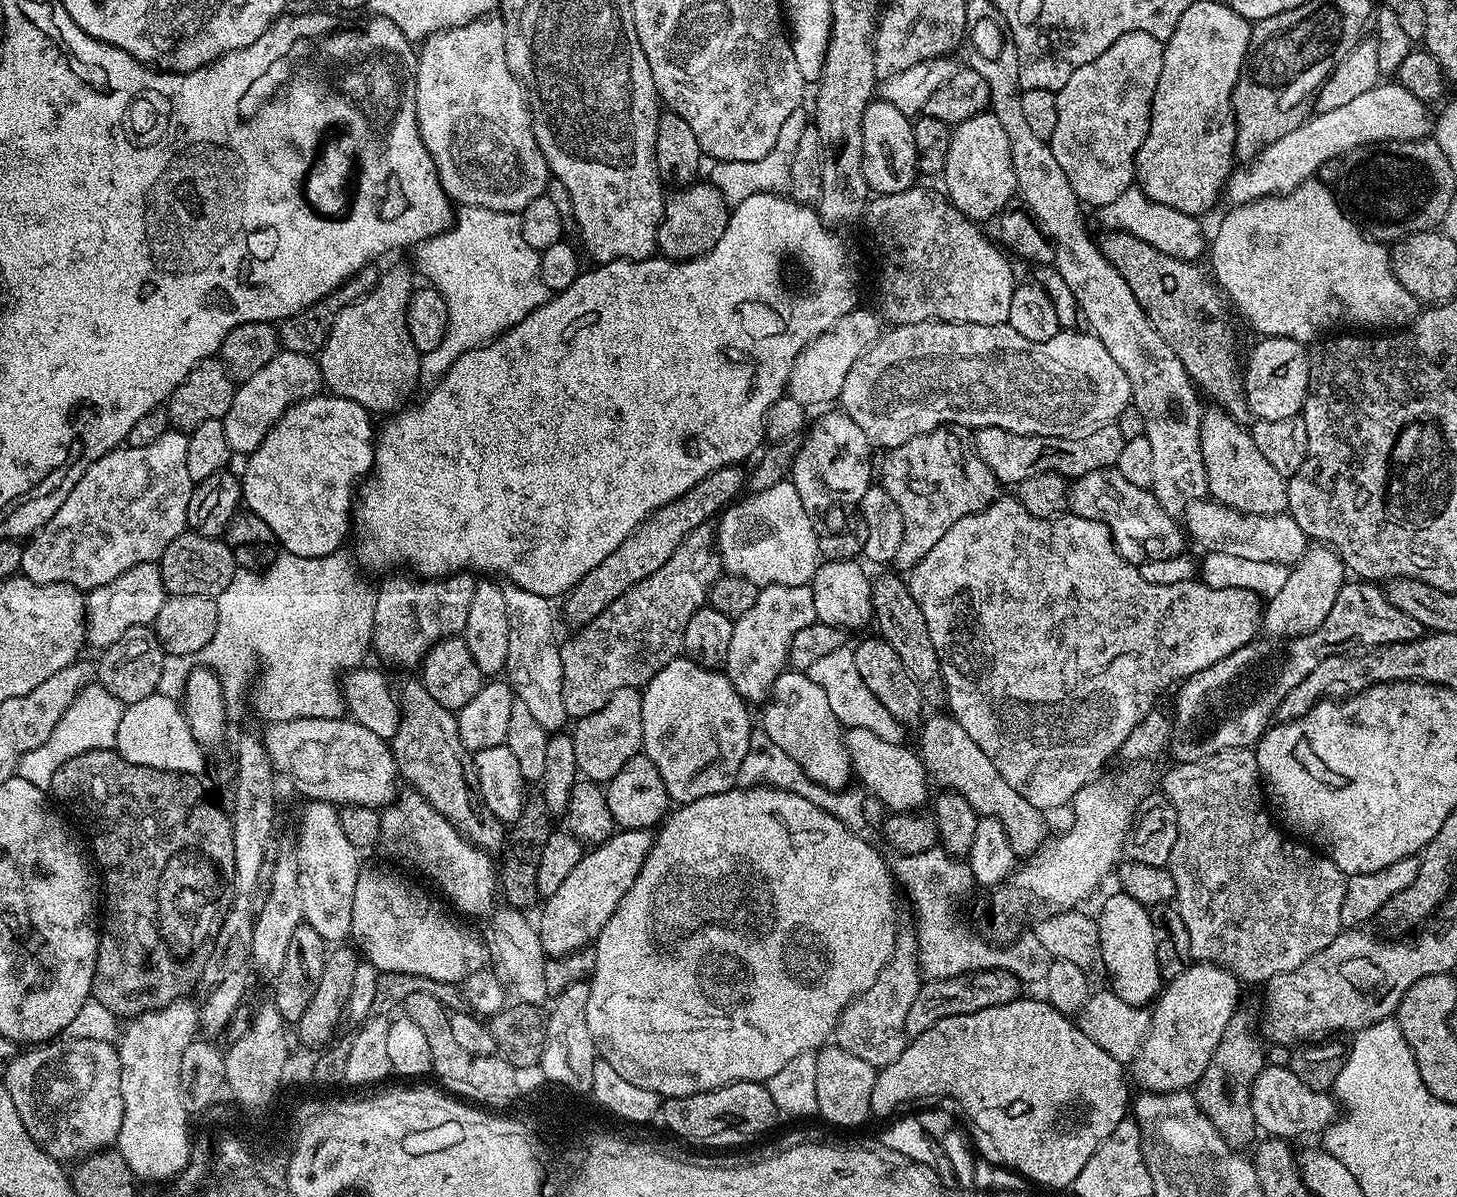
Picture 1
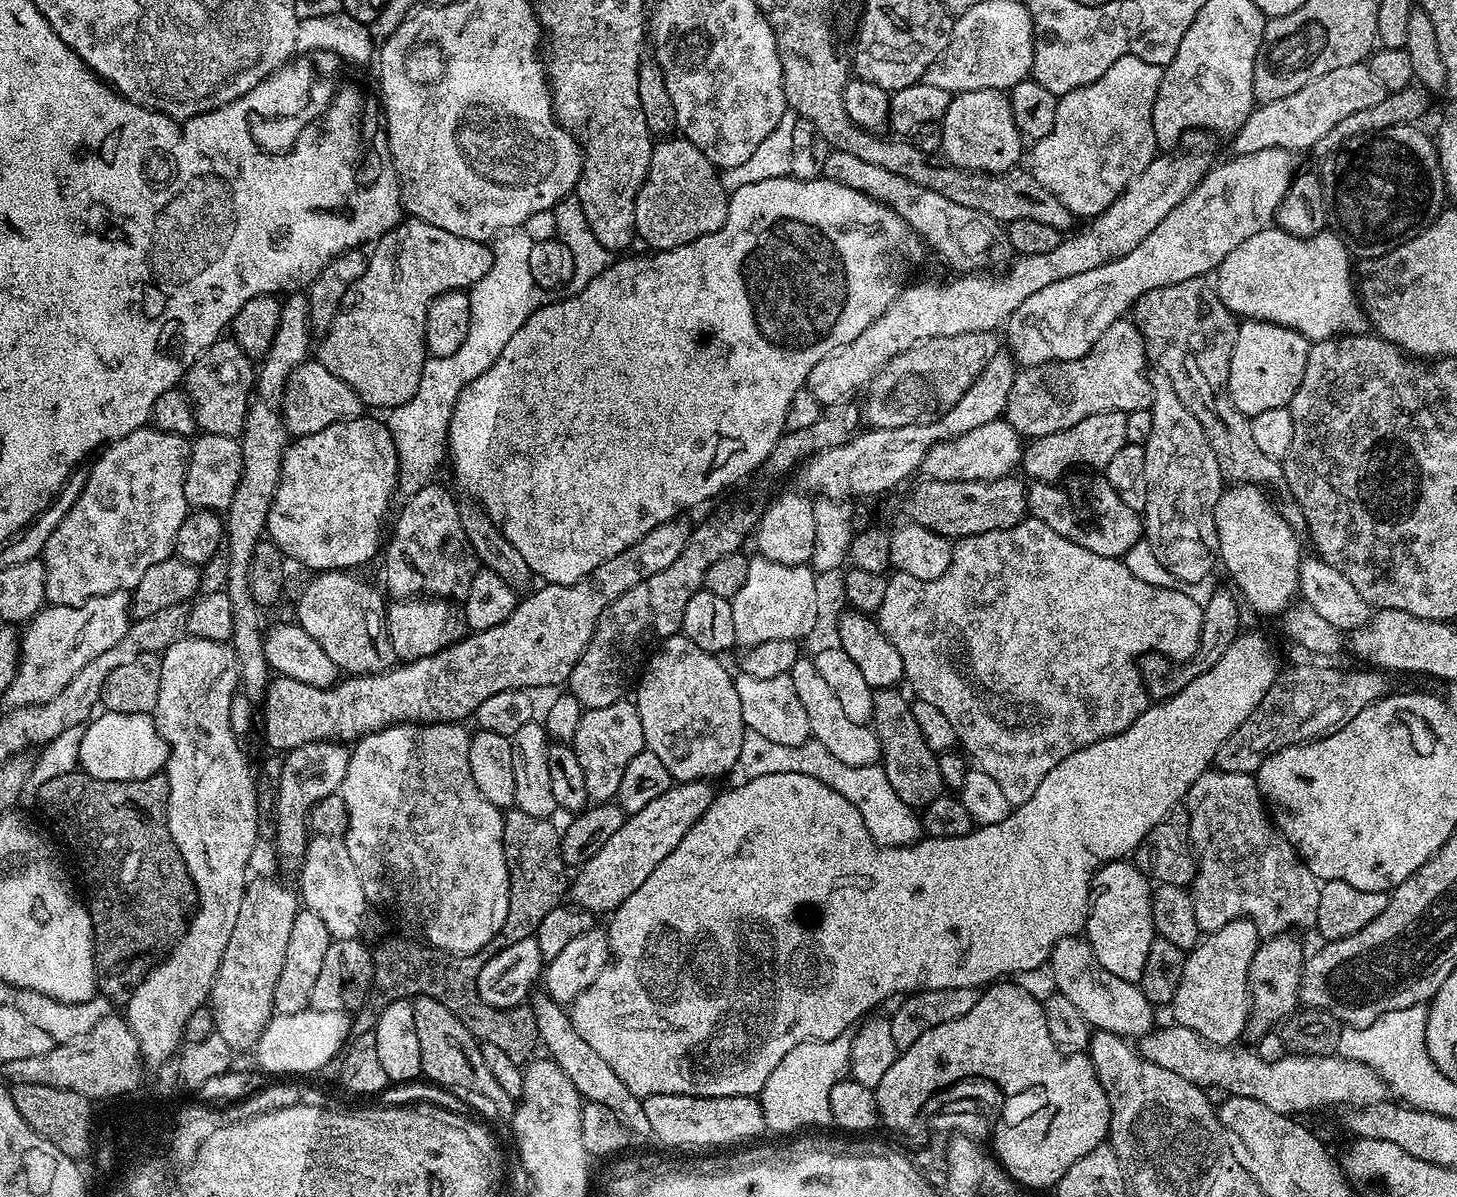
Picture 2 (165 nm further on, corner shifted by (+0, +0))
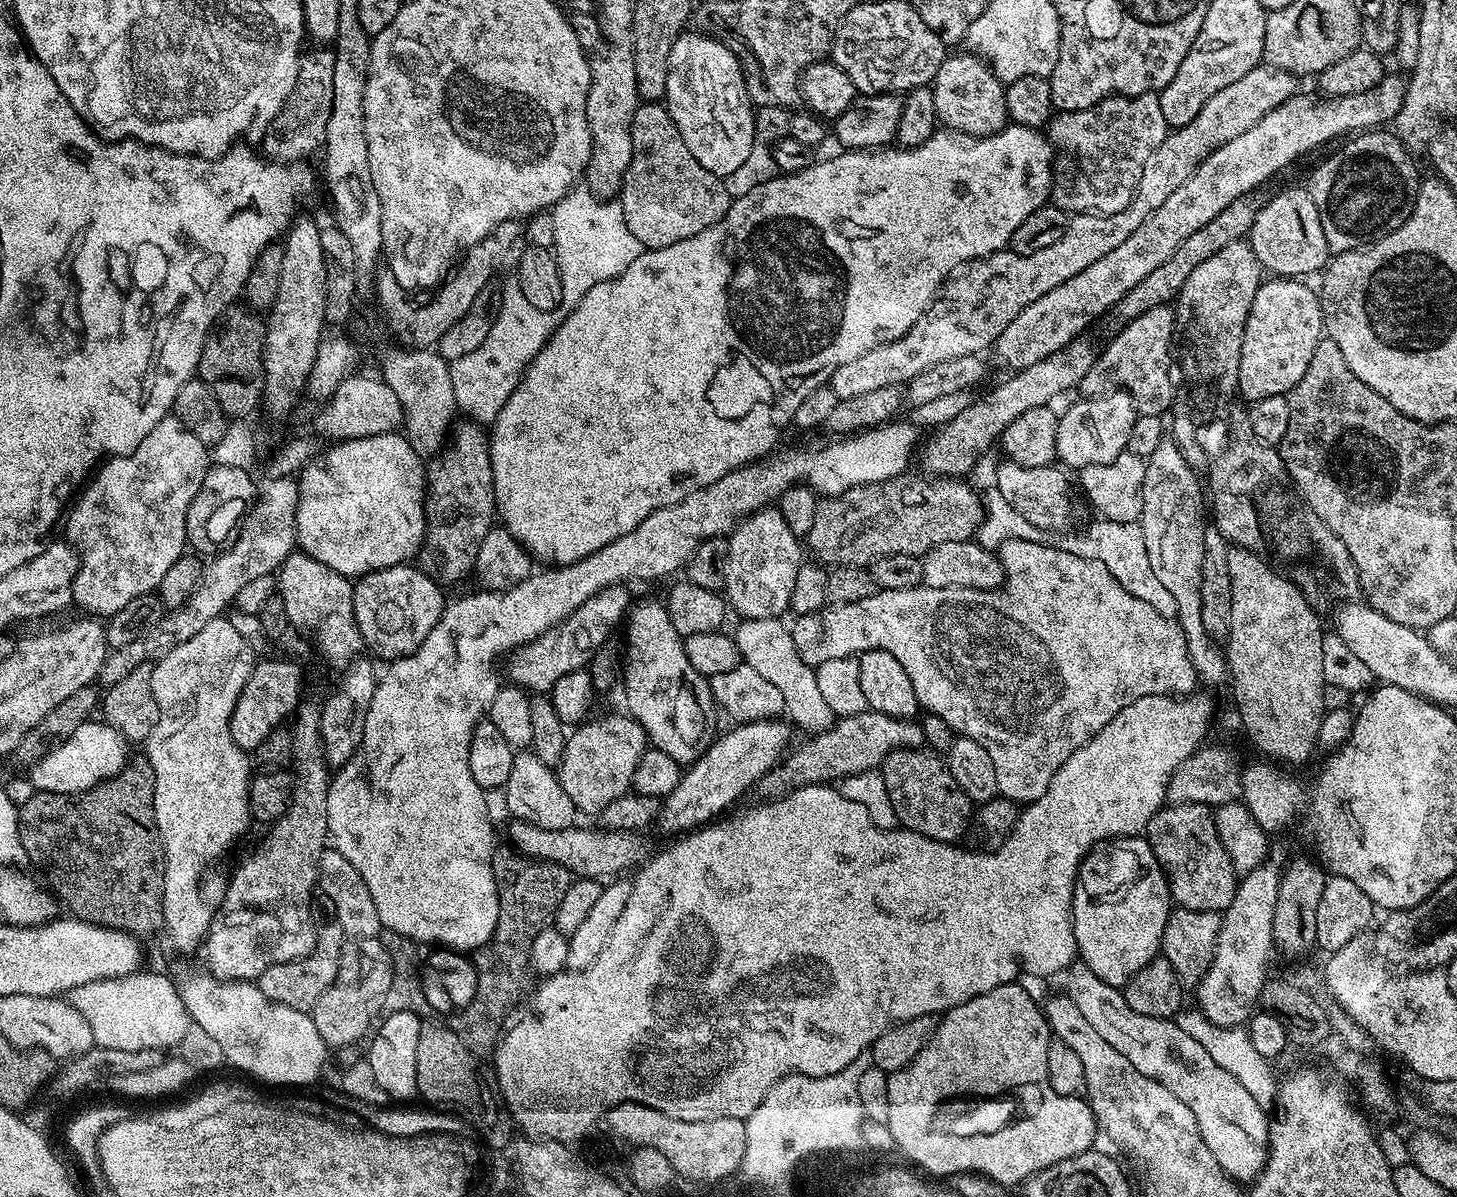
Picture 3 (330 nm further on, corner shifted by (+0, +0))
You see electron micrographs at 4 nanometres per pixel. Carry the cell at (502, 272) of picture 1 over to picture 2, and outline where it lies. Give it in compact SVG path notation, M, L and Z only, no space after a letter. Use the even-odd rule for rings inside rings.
M523 227L505 230L491 241L490 270L486 270L486 278L472 285L468 292L470 330L466 330L466 342L462 342L462 346L446 358L433 356L425 359L414 398L387 413L386 423L398 450L396 496L401 501L418 494L422 486L437 479L436 471L440 463L446 460L448 427L456 409L458 394L462 394L462 390L474 382L478 374L486 374L486 370L498 362L498 354L502 354L506 342L510 342L510 338L514 338L514 334L518 334L524 323L545 303L545 289L538 287L534 278L530 278L528 255L532 246L530 234L526 234Z

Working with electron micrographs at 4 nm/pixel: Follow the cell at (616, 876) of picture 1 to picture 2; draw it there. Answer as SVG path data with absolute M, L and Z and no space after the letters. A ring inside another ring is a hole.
M706 780L676 782L670 790L666 790L666 794L654 798L654 802L648 803L642 810L631 813L624 824L618 826L617 832L606 841L606 846L602 846L602 850L598 850L598 854L594 854L590 862L580 865L578 871L571 877L571 903L593 914L615 912L619 904L626 902L626 898L630 898L630 894L634 894L634 890L638 890L638 886L642 886L642 882L646 882L646 878L654 874L654 866L658 866L658 862L662 862L662 858L666 858L666 854L670 854L674 846L682 842L682 838L686 838L690 826L694 826L694 822L698 822L698 818L706 814L706 810L712 805L714 799L712 787L713 785Z

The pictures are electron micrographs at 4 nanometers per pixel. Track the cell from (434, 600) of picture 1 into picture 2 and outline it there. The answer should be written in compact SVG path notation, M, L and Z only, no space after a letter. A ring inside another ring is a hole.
M433 482L426 486L422 486L422 490L418 490L418 494L414 494L408 500L403 501L399 506L401 508L400 513L396 516L396 525L394 525L393 528L391 525L390 535L387 537L386 547L382 552L382 560L384 556L385 584L383 584L383 587L387 589L389 593L392 591L394 594L393 597L396 598L412 598L417 594L431 594L436 598L451 598L457 602L463 601L464 595L470 590L470 582L474 582L474 574L478 571L478 561L474 554L474 546L470 546L470 538L466 538L466 530L462 530L462 518L460 517L460 504L458 500L455 500L455 498L440 485L440 482Z

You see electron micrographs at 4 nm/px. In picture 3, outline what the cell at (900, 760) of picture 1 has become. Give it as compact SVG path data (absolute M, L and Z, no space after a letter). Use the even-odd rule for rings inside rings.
M780 618L770 620L741 619L736 632L734 631L736 649L739 650L743 663L758 670L758 674L762 674L762 678L766 678L766 682L778 686L778 691L782 694L787 719L793 725L796 723L802 731L808 732L804 734L824 732L834 723L832 711L818 690L818 678L813 665L802 662L798 650L794 650L789 625L787 623L784 625L784 622Z

